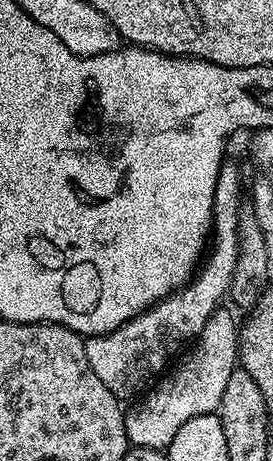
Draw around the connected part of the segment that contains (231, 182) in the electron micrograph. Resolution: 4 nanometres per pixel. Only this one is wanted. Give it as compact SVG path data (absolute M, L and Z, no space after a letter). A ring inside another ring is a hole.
M231 161L221 163L212 206L210 250L203 256L188 286L158 300L153 307L123 323L118 329L84 339L90 369L94 369L98 381L102 381L102 385L106 385L106 389L110 389L117 399L128 401L139 396L146 385L151 384L169 366L168 358L183 343L191 344L202 333L206 321L210 321L216 308L225 302L224 299L232 290L234 269L238 265L238 217L240 205L246 199L245 191L246 187L240 184L239 169Z

